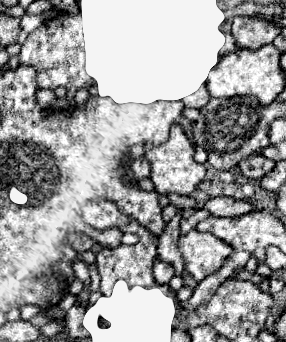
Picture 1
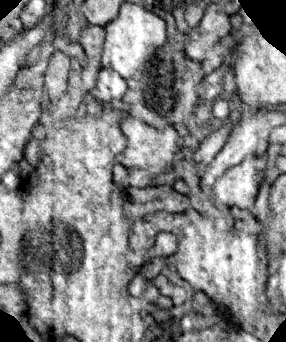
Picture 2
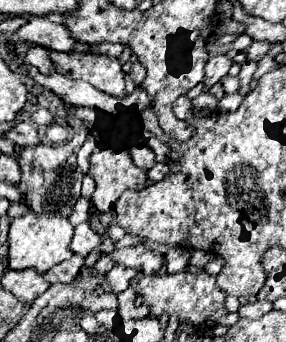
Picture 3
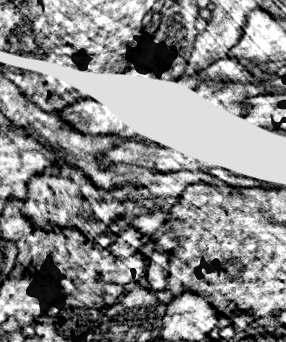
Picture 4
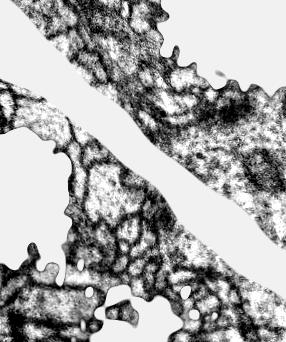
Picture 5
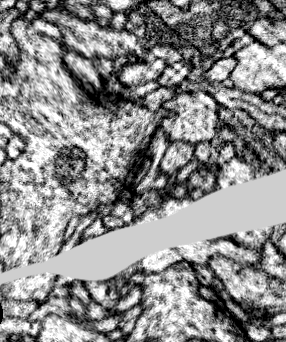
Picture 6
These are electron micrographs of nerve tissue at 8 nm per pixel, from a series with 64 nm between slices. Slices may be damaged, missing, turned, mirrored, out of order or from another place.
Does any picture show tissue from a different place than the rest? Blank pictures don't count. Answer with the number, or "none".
4

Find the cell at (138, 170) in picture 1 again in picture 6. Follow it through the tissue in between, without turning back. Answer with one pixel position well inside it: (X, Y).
(175, 156)

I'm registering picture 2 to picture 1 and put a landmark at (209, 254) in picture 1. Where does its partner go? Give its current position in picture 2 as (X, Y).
(241, 183)

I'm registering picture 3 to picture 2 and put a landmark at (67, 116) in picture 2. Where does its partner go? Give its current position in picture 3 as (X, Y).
(133, 252)

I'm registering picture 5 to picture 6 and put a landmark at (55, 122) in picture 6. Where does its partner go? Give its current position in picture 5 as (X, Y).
(268, 138)

